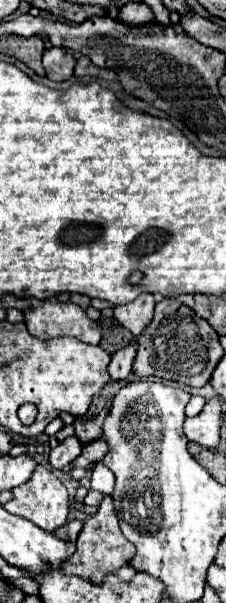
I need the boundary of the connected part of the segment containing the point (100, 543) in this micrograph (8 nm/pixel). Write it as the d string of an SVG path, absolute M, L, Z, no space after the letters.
M105 495L99 509L97 509L97 515L89 517L85 521L85 527L83 527L79 539L77 539L75 555L71 555L71 559L63 561L61 571L63 571L63 575L79 575L79 577L89 579L95 585L99 585L99 583L103 583L103 579L107 575L111 575L119 567L127 565L131 561L131 555L135 555L135 545L129 543L125 539L125 535L121 533L111 497Z

